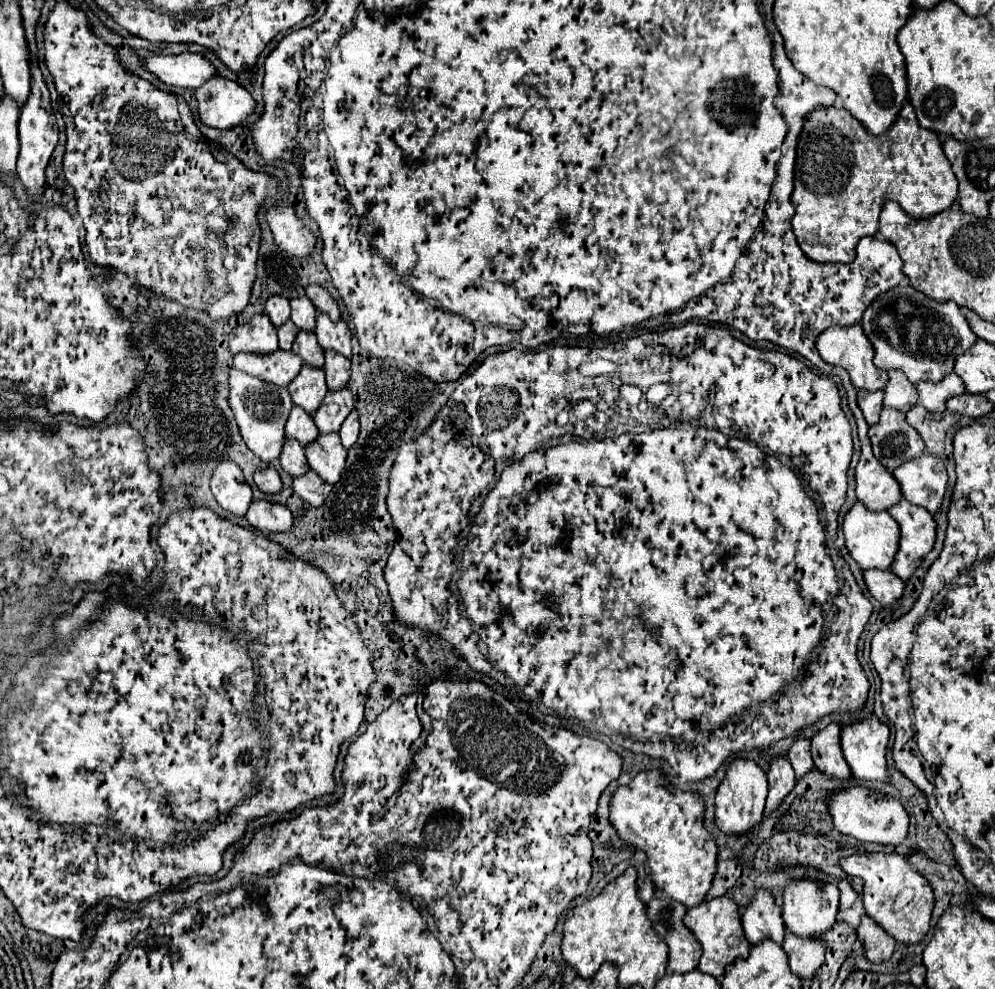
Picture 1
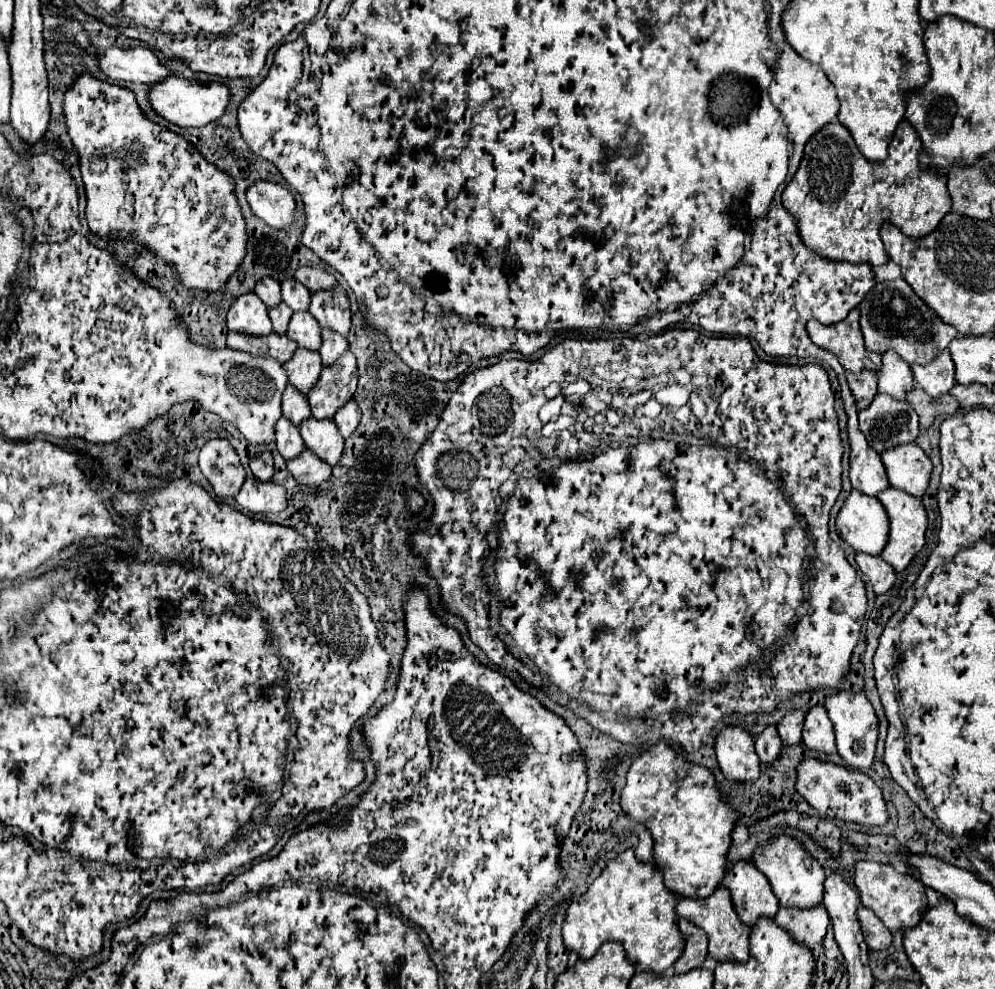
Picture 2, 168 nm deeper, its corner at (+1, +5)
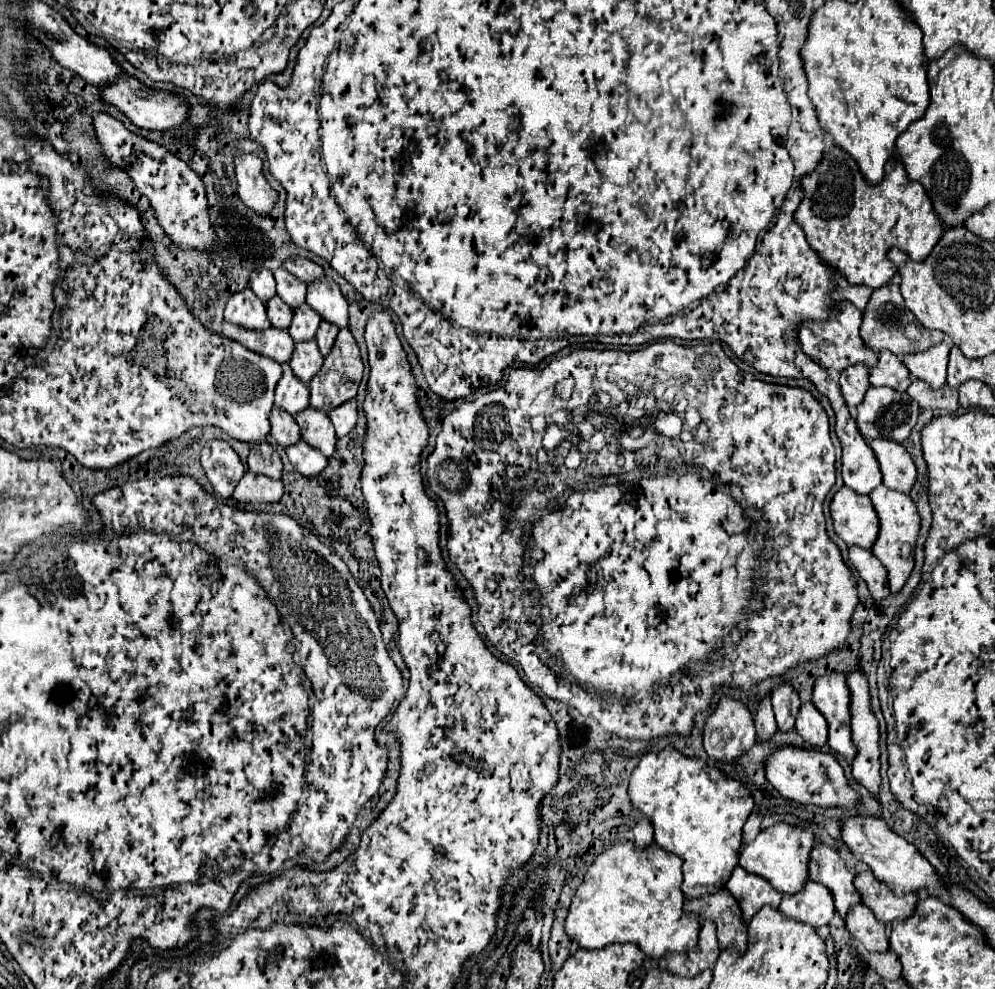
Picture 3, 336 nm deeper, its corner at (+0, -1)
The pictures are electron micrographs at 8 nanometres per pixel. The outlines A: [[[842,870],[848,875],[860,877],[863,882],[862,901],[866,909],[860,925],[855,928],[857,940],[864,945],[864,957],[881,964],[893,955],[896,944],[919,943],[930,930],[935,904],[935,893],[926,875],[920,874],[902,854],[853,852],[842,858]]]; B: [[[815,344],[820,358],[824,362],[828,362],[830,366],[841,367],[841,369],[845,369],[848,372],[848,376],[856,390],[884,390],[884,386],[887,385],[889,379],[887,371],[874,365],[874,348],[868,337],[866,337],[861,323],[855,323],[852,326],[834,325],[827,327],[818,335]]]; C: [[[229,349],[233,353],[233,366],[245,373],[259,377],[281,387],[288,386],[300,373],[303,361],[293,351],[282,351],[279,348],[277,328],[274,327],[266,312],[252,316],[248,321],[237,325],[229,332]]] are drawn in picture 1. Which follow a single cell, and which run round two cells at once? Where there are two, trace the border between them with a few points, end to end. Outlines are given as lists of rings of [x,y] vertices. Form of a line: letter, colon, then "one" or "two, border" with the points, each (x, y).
A: two, border (866, 914), (882, 928), (897, 942)
B: one
C: two, border (278, 348), (272, 352), (265, 353), (241, 351), (233, 354)

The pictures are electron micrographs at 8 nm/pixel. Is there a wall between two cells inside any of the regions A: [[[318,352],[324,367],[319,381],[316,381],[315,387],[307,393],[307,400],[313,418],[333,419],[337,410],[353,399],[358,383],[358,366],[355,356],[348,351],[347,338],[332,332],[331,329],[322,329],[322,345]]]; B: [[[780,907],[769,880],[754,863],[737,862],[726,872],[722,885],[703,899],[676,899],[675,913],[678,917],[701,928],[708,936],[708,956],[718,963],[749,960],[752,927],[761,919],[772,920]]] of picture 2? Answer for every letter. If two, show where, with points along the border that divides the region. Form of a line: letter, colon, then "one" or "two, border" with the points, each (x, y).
A: two, border (348, 351), (345, 351), (333, 363), (324, 367)
B: two, border (722, 885), (727, 888), (736, 915), (751, 927)

